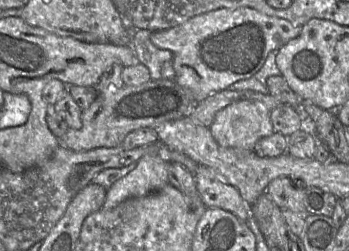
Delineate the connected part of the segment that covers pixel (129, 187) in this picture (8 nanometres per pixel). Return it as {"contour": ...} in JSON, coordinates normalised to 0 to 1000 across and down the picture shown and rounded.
{"contour":[[[415,618],[390,665],[307,753],[292,833],[324,833],[352,801],[424,777],[484,729],[487,649],[447,618]]]}

